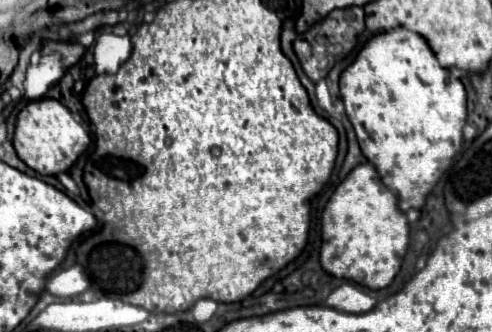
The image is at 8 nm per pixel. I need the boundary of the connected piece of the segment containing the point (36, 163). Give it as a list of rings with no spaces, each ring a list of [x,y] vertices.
[[[40,99],[28,103],[16,121],[14,131],[14,147],[18,157],[40,175],[58,175],[68,171],[76,159],[88,149],[90,135],[80,125],[68,107],[64,107],[56,99]]]

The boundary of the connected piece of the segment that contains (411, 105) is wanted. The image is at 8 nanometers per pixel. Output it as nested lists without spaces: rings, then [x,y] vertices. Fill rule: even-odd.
[[[398,27],[378,33],[366,43],[354,63],[340,77],[340,99],[344,101],[350,123],[354,125],[362,153],[370,163],[374,163],[382,183],[396,195],[400,209],[420,209],[426,203],[426,195],[434,189],[462,147],[466,91],[460,83],[460,71],[442,69],[424,37]]]

